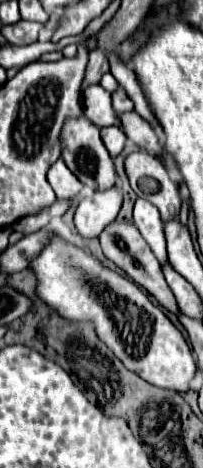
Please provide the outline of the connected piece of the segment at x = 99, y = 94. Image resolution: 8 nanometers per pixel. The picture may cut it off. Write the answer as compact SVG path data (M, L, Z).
M91 84L83 90L83 110L85 116L97 126L117 124L117 116L113 116L111 94L101 84Z

